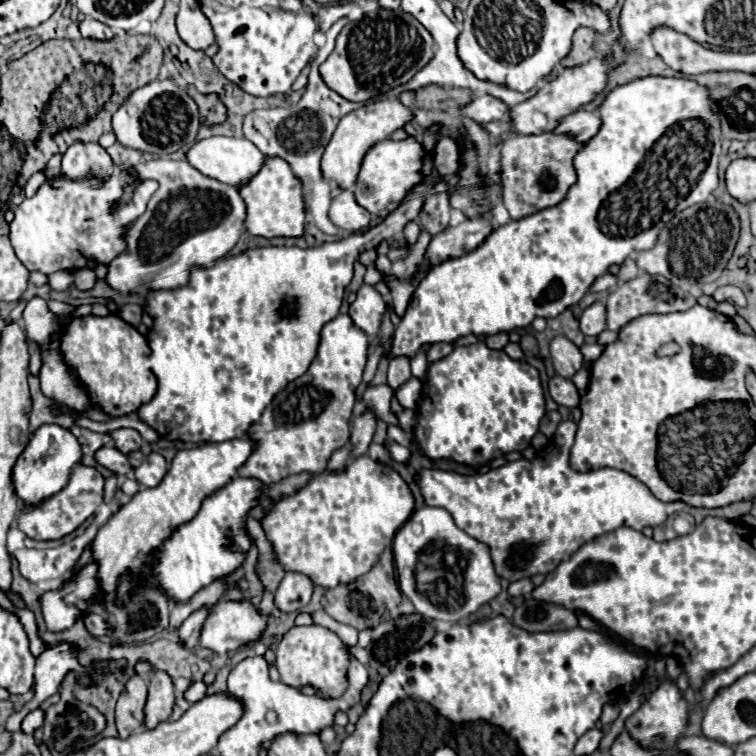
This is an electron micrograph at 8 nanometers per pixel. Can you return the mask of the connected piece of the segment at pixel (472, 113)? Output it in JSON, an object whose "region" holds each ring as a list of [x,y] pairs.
{"region":[[[482,94],[472,98],[466,106],[460,108],[460,116],[468,116],[476,122],[490,122],[490,120],[500,120],[508,112],[508,106],[502,100],[496,100],[494,96]]]}

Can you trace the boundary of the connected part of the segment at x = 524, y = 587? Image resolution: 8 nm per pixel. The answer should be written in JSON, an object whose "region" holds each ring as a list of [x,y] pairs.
{"region":[[[524,578],[524,580],[516,580],[516,582],[512,582],[512,584],[508,586],[508,594],[510,594],[512,598],[518,598],[518,596],[526,596],[526,594],[530,594],[532,588],[534,588],[534,584],[530,582],[530,578]]]}

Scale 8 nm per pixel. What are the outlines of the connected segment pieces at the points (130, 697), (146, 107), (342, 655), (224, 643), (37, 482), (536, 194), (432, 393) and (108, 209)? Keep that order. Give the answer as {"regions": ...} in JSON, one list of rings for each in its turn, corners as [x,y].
{"regions":[[[[132,674],[116,704],[116,728],[120,738],[128,738],[134,728],[142,726],[146,696],[146,680],[140,674]]],[[[154,80],[152,84],[146,84],[144,88],[138,88],[136,92],[132,92],[132,96],[128,96],[128,100],[114,114],[112,128],[116,140],[122,146],[164,156],[194,144],[200,128],[200,118],[196,102],[186,94],[184,88],[176,86],[172,80]]],[[[318,624],[292,626],[276,648],[276,668],[280,672],[280,680],[294,688],[312,686],[318,690],[320,698],[342,698],[348,688],[348,666],[350,654],[340,636]]],[[[224,602],[210,606],[200,632],[200,646],[216,654],[228,654],[256,640],[266,626],[266,616],[252,602]]],[[[58,424],[40,426],[32,434],[28,446],[24,448],[24,452],[20,454],[20,458],[18,458],[16,466],[14,466],[12,476],[14,476],[16,494],[28,506],[34,506],[34,504],[46,500],[48,496],[54,496],[56,492],[60,492],[66,486],[66,482],[70,478],[70,472],[72,472],[72,466],[80,458],[82,458],[82,446],[80,446],[78,438],[70,430],[66,430],[66,428],[58,426]]],[[[516,132],[506,134],[500,150],[500,184],[502,202],[508,208],[512,220],[520,220],[564,200],[568,188],[576,182],[572,156],[576,156],[580,148],[582,144],[576,144],[576,140],[568,136],[556,136],[552,132],[540,136],[520,136]]],[[[486,342],[460,346],[428,366],[426,394],[422,406],[418,408],[418,424],[424,430],[422,450],[430,458],[450,458],[468,466],[486,464],[506,452],[530,446],[544,412],[544,392],[536,368],[528,362],[512,360],[504,350],[490,350]]],[[[118,172],[112,174],[110,180],[68,180],[66,176],[58,176],[52,180],[46,180],[38,192],[32,198],[26,198],[14,212],[14,220],[10,222],[10,242],[12,248],[16,252],[16,256],[20,258],[20,262],[32,272],[32,270],[40,270],[42,274],[52,274],[58,270],[80,270],[80,268],[94,268],[98,262],[102,264],[110,264],[112,256],[118,256],[120,252],[124,252],[124,238],[122,234],[126,232],[126,226],[136,220],[138,216],[144,214],[146,202],[150,200],[150,196],[156,192],[158,184],[152,180],[142,182],[136,188],[134,200],[130,204],[120,206],[118,210],[112,210],[112,204],[116,200],[120,200],[124,184],[128,184],[130,178],[126,172]]]]}

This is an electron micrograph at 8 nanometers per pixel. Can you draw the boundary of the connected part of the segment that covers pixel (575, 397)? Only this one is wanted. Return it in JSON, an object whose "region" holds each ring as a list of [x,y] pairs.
{"region":[[[554,376],[548,382],[548,392],[554,398],[554,402],[558,402],[560,406],[568,406],[574,408],[580,404],[580,394],[576,390],[576,386],[572,384],[572,380],[566,380],[562,376]]]}

